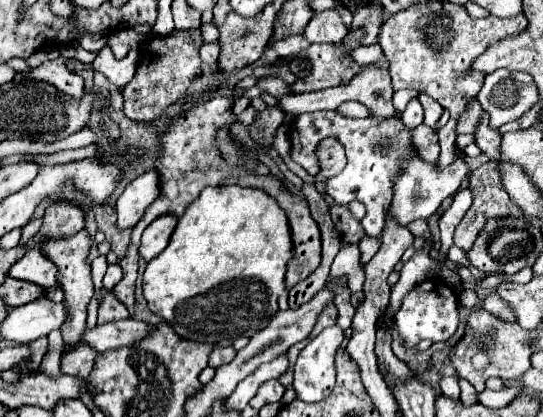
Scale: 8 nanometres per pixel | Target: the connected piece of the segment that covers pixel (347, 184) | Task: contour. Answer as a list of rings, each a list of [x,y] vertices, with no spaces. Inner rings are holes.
[[[312,112],[312,114],[300,114],[294,124],[292,124],[292,150],[290,156],[294,162],[298,162],[308,174],[318,172],[318,156],[316,148],[318,144],[334,136],[338,138],[344,148],[346,148],[346,158],[348,164],[342,170],[342,174],[334,176],[328,180],[328,194],[338,202],[338,204],[350,204],[352,200],[358,200],[366,206],[366,218],[362,220],[362,226],[368,236],[380,236],[384,228],[384,210],[392,202],[392,178],[398,170],[400,160],[414,150],[410,142],[410,130],[402,124],[400,118],[390,118],[390,120],[378,120],[378,118],[364,118],[364,120],[354,120],[346,118],[336,112]]]

